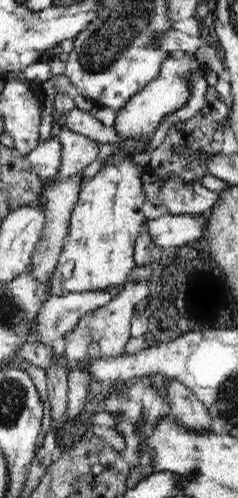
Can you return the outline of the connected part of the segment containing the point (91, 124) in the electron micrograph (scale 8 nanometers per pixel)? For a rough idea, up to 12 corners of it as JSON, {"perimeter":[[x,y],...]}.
{"perimeter":[[76,107],[61,127],[97,143],[122,144],[115,127]]}

